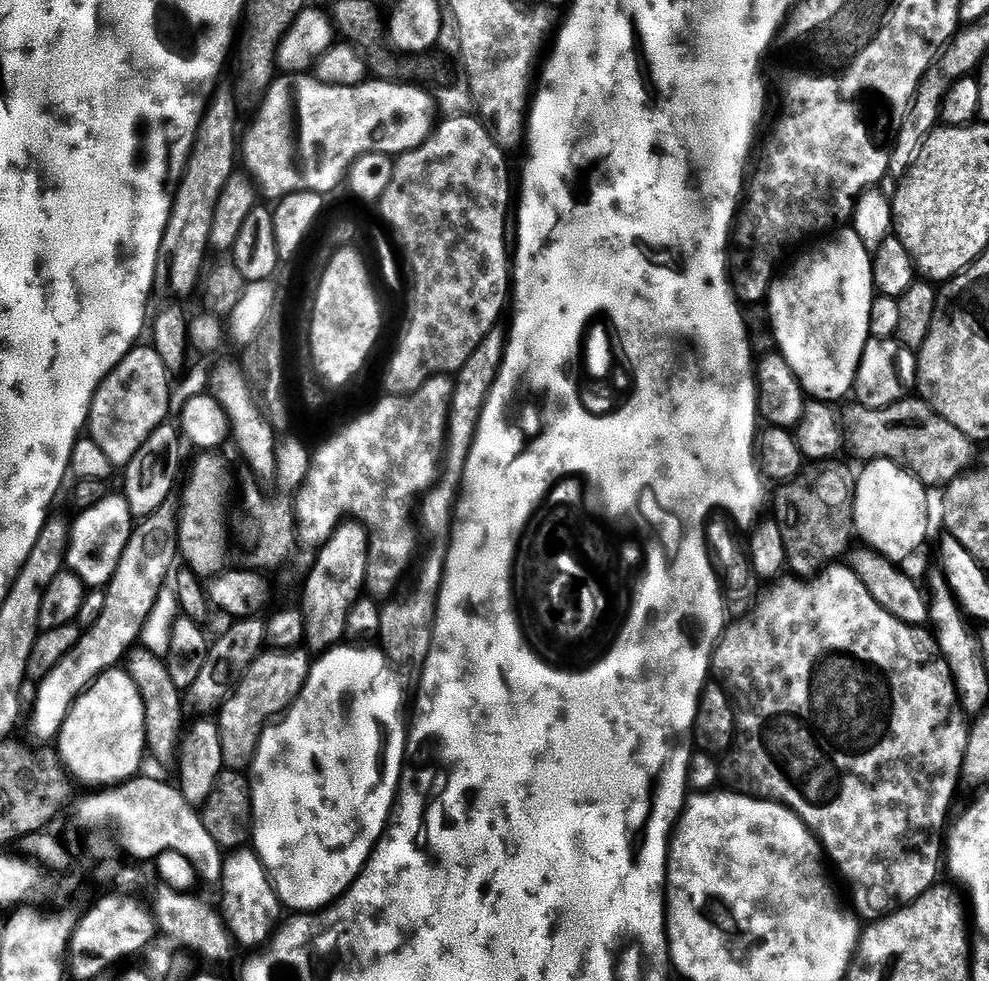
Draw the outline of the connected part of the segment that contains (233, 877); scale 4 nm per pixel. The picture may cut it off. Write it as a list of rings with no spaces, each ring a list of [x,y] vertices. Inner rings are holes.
[[[255,851],[236,852],[223,861],[223,872],[219,882],[219,891],[224,891],[224,908],[222,915],[227,923],[228,931],[237,945],[245,944],[248,950],[256,950],[259,946],[267,945],[278,921],[281,919],[282,905],[272,879],[264,863]],[[280,916],[280,917],[279,917]],[[277,919],[277,920],[276,920]]]

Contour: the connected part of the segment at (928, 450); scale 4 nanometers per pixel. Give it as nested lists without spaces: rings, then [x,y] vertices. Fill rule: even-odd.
[[[919,398],[894,400],[881,408],[852,402],[842,412],[843,435],[847,447],[852,447],[865,461],[893,460],[920,478],[944,468],[952,460],[962,440],[962,434],[946,418],[942,418],[925,401]]]

